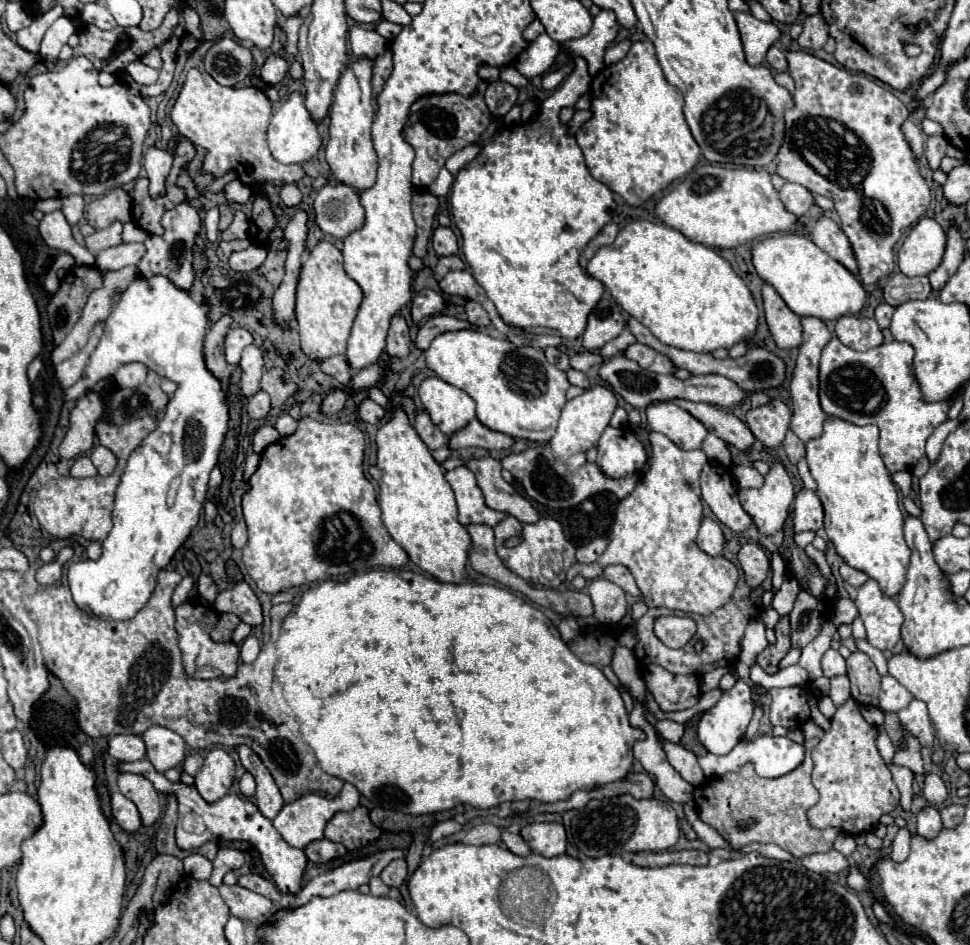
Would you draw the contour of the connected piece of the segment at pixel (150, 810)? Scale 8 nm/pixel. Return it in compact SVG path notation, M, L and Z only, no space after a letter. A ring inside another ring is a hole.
M119 771L117 785L119 785L119 791L125 797L133 799L133 803L137 805L143 825L153 825L159 819L161 799L153 783L149 783L149 779L145 779L143 775L129 773L129 771Z

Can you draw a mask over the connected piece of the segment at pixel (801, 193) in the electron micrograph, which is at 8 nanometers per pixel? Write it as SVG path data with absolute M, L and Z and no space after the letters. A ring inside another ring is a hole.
M785 183L779 191L779 199L783 201L785 209L795 217L803 217L813 203L813 195L797 183Z

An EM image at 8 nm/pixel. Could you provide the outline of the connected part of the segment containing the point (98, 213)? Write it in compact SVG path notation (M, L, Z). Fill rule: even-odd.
M121 187L97 197L87 205L85 219L95 229L105 229L113 221L131 221L131 197Z

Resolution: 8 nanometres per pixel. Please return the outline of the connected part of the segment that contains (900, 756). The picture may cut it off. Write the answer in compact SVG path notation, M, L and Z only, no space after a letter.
M903 727L903 739L907 743L907 749L901 751L901 753L895 753L893 757L893 763L895 765L905 765L909 767L913 773L923 773L923 761L921 761L921 743L919 739L909 733L905 727Z

